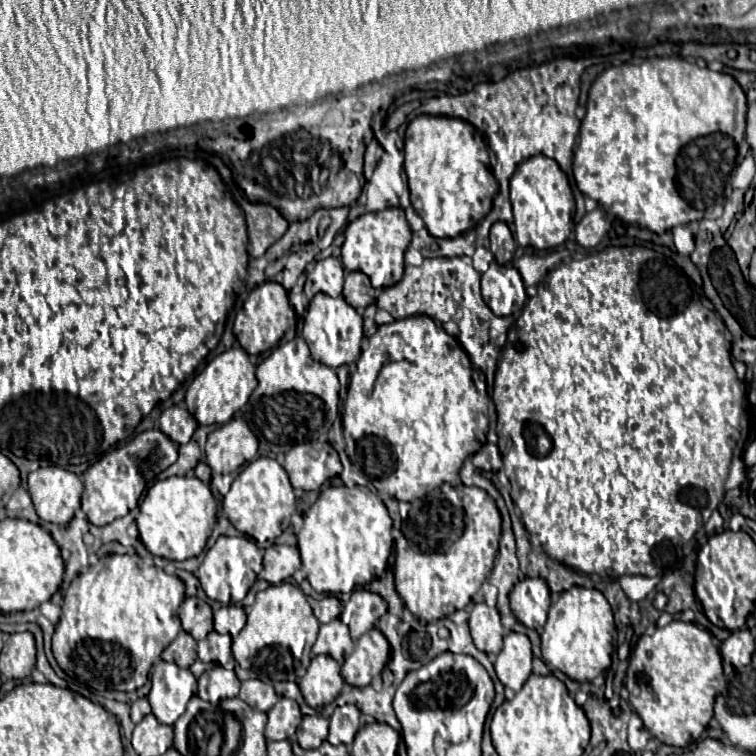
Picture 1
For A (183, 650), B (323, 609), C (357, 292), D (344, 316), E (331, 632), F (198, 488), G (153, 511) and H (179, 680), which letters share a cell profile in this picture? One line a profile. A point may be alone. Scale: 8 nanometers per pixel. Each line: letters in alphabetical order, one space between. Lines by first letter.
A
B
C
D
E
F G
H

